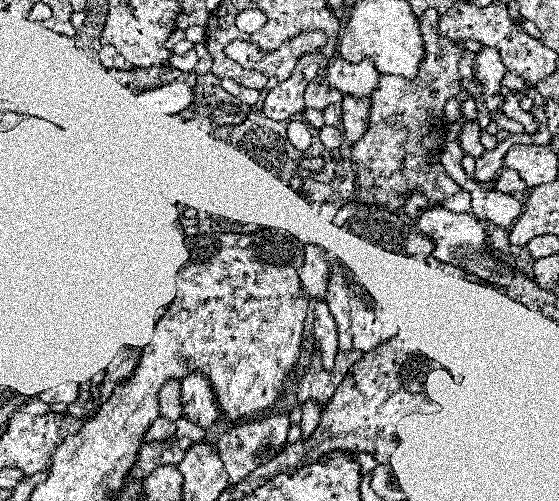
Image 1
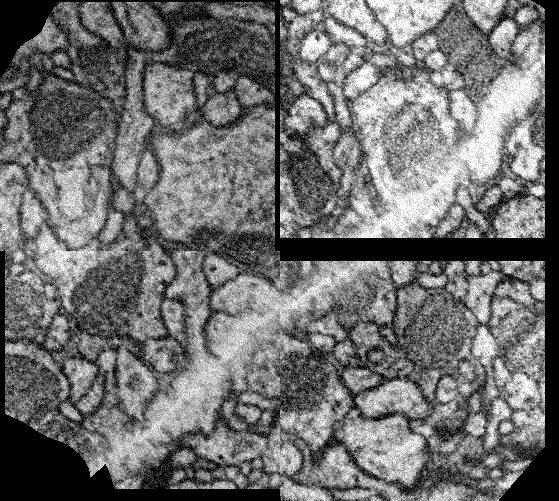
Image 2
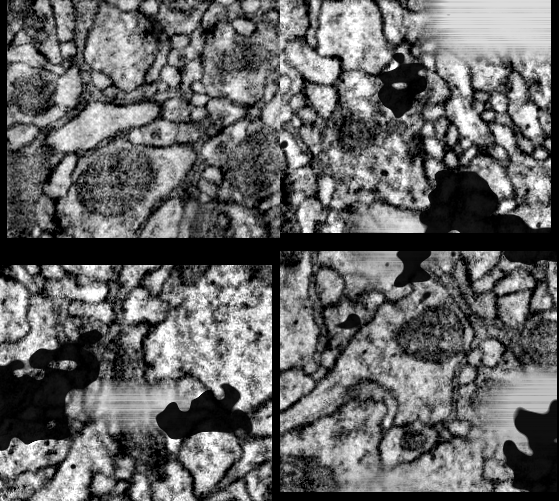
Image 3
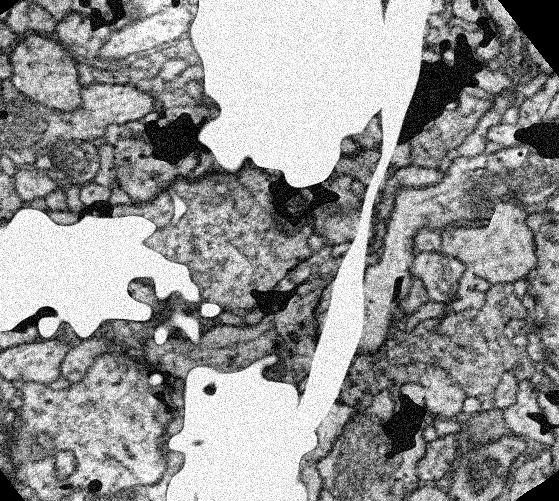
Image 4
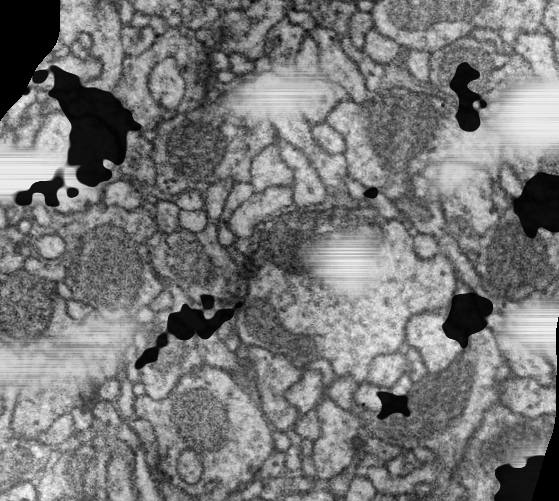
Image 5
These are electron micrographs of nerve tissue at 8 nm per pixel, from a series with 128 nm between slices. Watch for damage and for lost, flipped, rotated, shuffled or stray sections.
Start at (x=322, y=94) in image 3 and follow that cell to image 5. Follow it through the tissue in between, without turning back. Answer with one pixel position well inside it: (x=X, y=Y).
(x=123, y=192)

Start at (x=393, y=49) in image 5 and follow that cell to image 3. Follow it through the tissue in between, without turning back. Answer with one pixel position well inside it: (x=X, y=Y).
(x=513, y=310)

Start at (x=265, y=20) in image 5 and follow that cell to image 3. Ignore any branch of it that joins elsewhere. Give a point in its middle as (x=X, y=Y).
(x=458, y=109)

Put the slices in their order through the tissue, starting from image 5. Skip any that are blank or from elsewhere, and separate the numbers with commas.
5, 2, 3, 1, 4

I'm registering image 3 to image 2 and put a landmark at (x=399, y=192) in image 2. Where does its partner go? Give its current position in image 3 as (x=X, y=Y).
(x=154, y=167)

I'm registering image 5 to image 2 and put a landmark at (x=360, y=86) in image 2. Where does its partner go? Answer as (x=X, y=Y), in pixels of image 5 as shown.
(x=271, y=438)

